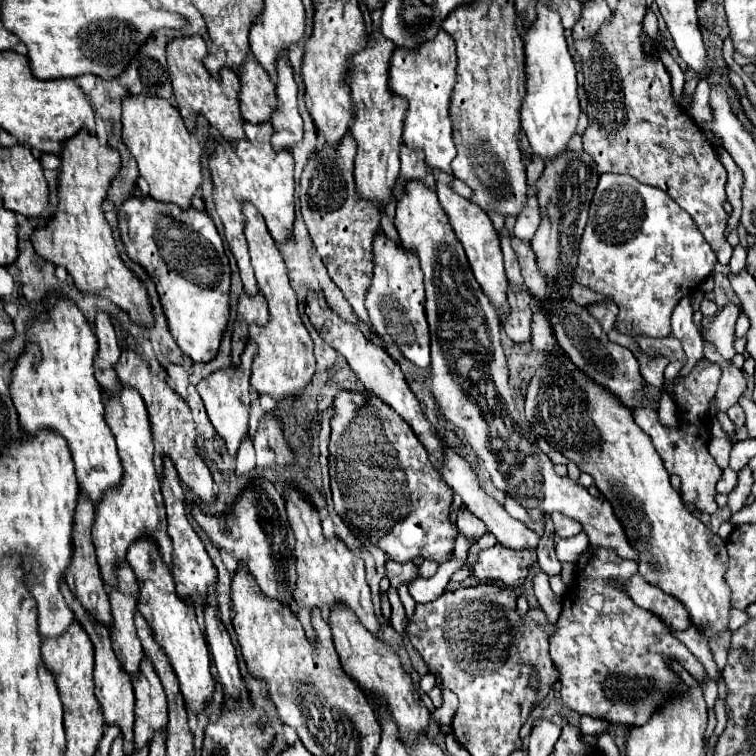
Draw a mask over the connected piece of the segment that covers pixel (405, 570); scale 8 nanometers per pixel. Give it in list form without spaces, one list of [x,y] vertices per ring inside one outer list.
[[[387,561],[385,565],[387,569],[387,577],[391,581],[393,587],[399,587],[403,581],[411,583],[417,577],[417,567],[413,563],[395,563],[395,561]]]

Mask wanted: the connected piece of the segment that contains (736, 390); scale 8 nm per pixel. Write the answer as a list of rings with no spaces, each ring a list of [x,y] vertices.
[[[709,343],[704,344],[704,358],[711,363],[719,364],[722,369],[719,389],[717,389],[717,393],[715,393],[716,414],[714,419],[717,419],[718,412],[726,412],[737,403],[737,399],[739,399],[741,393],[745,391],[745,377],[742,369],[733,366],[729,360],[724,360],[724,358],[709,345]]]

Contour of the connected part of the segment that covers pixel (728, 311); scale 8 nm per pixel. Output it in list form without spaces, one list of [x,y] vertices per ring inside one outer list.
[[[729,303],[725,305],[713,319],[711,325],[705,329],[705,339],[725,357],[733,359],[735,357],[735,321],[741,313],[741,307]]]

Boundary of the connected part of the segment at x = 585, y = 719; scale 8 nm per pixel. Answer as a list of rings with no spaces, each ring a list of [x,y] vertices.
[[[581,716],[580,718],[580,728],[583,734],[597,737],[597,734],[606,733],[609,727],[610,724],[601,719],[596,719],[590,716]]]

